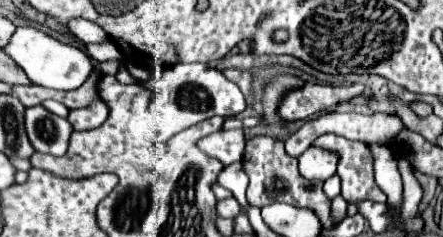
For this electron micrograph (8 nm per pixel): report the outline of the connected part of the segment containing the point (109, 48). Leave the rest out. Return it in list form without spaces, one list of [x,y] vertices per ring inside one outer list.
[[[108,39],[106,43],[100,43],[100,45],[88,45],[88,55],[96,61],[96,63],[102,63],[102,61],[108,61],[108,59],[120,59],[120,51],[116,49],[116,45]]]

